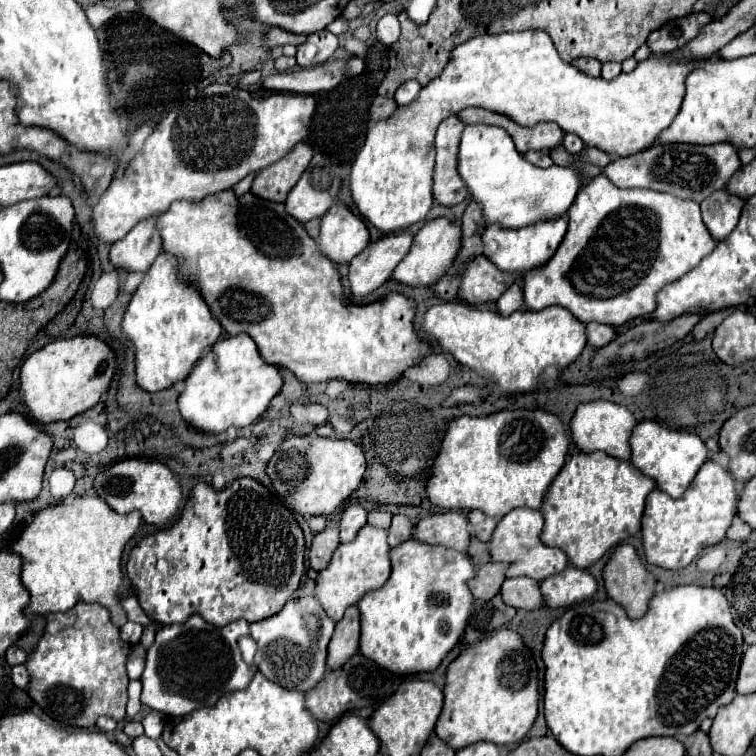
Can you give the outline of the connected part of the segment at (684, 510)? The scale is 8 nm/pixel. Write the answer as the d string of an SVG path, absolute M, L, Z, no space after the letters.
M707 460L695 482L687 488L681 498L671 498L663 490L655 488L653 494L647 496L645 512L643 512L643 552L649 564L659 568L685 568L691 560L707 546L713 546L725 538L727 528L735 516L737 508L737 494L735 494L735 480L733 476L713 460Z

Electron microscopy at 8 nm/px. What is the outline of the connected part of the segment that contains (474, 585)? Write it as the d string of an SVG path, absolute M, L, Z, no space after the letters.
M487 562L477 568L475 578L469 582L469 590L475 600L491 600L495 594L499 594L501 584L505 580L507 566L505 562Z

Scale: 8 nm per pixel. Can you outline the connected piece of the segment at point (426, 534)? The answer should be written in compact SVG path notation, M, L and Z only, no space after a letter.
M457 510L431 514L415 526L415 538L423 544L435 544L459 552L469 546L469 520Z

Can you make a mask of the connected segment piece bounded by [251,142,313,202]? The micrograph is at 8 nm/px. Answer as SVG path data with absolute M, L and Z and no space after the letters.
M309 142L297 144L285 158L257 172L251 192L263 200L285 202L287 194L291 192L291 188L297 184L297 180L309 166L311 152L313 148Z

